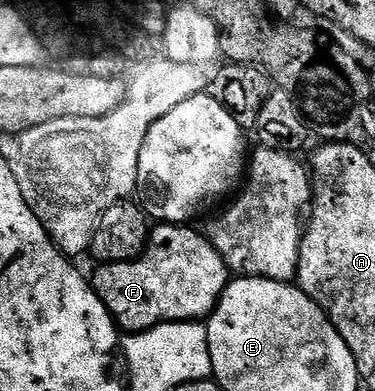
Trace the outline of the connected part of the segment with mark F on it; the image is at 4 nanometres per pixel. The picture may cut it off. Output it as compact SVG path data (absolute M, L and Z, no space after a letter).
M156 224L150 230L150 245L145 249L140 257L135 258L133 262L110 262L99 267L100 271L96 275L91 275L90 281L95 289L97 296L106 304L106 308L112 313L112 319L115 320L117 327L124 332L139 332L149 330L151 326L161 326L164 322L195 322L204 320L215 310L217 302L224 294L224 289L228 287L230 281L230 271L222 256L214 248L214 244L209 242L203 233L200 234L188 224Z

